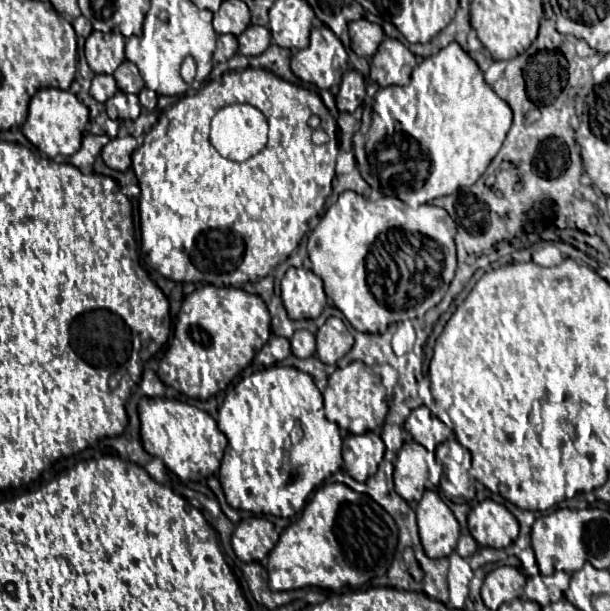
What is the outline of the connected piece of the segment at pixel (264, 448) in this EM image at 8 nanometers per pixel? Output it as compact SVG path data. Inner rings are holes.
M277 364L243 378L226 395L220 407L218 427L228 437L228 449L224 451L218 479L224 489L226 501L234 509L276 517L294 517L298 511L304 509L304 503L308 501L312 491L342 467L340 429L336 423L330 423L324 417L322 393L314 385L312 377L294 367ZM296 425L302 427L304 437L298 445L292 445L290 431Z

